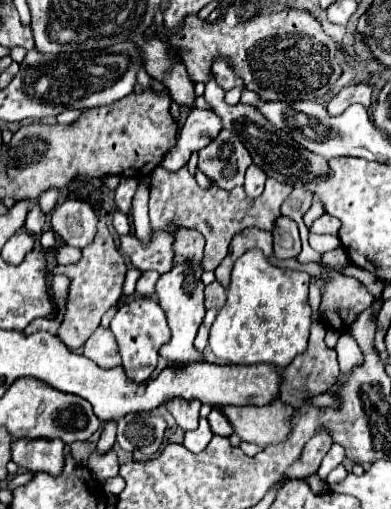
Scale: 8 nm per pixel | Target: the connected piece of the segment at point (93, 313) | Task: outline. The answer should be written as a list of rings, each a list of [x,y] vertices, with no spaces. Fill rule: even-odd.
[[[99,219],[99,227],[97,227],[97,235],[95,241],[83,249],[83,257],[79,263],[75,265],[59,265],[57,269],[53,269],[53,273],[63,273],[71,279],[71,291],[69,291],[69,299],[67,299],[67,313],[63,319],[63,325],[59,329],[59,337],[67,347],[73,347],[73,351],[77,351],[77,347],[81,347],[85,343],[85,339],[89,339],[89,335],[99,327],[101,317],[117,305],[119,297],[121,297],[121,285],[125,279],[125,259],[123,255],[117,251],[115,241],[105,225],[105,221]]]

